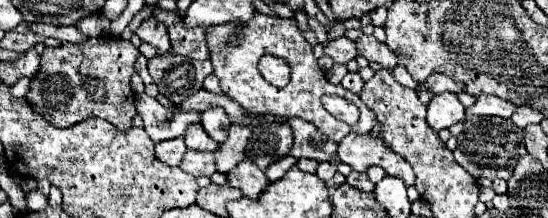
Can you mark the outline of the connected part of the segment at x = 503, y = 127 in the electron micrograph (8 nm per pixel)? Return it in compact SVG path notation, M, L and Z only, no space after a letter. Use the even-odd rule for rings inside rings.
M503 117L465 119L463 131L457 135L457 149L453 151L455 161L465 171L469 171L475 179L481 179L481 177L497 179L499 177L499 179L507 181L511 177L519 157L527 155L527 149L523 145L523 137L525 137L525 131L517 125L513 125L511 119L503 119ZM509 137L515 137L515 141L511 141Z

